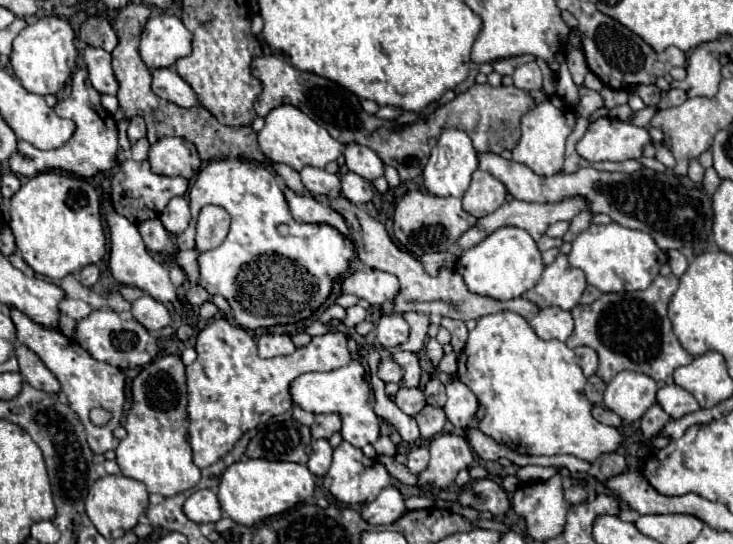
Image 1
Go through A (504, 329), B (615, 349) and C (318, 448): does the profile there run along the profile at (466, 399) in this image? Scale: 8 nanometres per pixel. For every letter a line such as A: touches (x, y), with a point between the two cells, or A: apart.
A: touches (469, 389)
B: apart
C: apart

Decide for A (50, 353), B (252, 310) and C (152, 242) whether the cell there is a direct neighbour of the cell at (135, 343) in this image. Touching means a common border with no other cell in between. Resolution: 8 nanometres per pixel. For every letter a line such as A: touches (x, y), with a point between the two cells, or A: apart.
A: touches (96, 359)
B: apart
C: apart

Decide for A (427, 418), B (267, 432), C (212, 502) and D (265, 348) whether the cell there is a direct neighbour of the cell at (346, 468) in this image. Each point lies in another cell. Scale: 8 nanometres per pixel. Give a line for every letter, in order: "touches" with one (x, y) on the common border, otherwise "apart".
A: apart
B: apart
C: apart
D: apart

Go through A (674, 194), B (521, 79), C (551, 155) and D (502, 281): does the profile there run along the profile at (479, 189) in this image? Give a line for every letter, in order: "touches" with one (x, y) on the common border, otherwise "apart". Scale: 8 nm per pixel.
A: touches (496, 178)
B: apart
C: apart
D: apart

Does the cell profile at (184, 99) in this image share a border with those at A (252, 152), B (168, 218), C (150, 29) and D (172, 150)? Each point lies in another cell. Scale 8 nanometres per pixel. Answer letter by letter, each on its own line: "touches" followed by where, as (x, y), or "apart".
A: touches (167, 99)
B: apart
C: touches (162, 67)
D: apart

